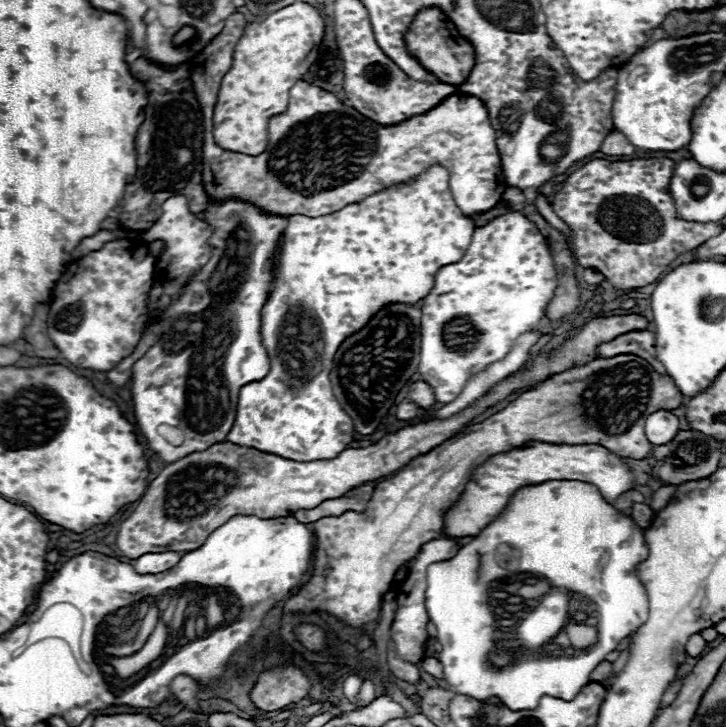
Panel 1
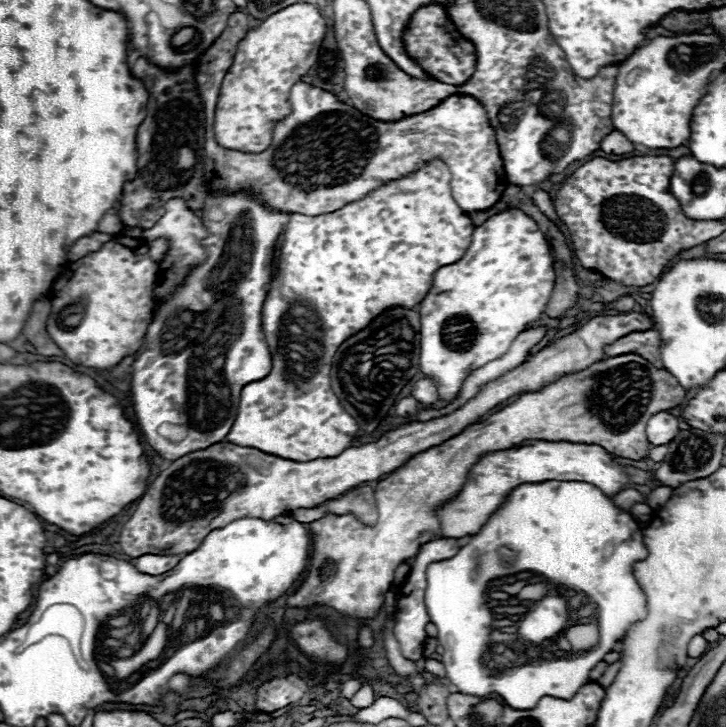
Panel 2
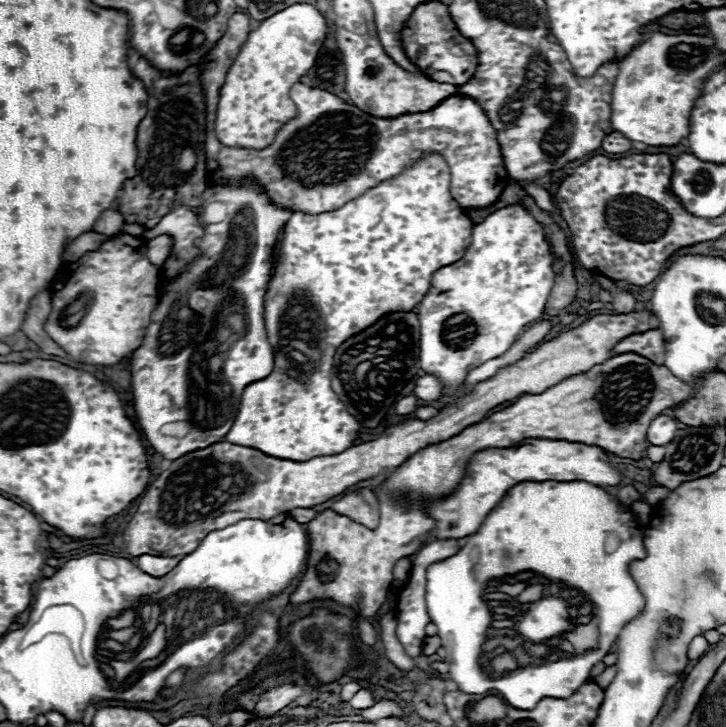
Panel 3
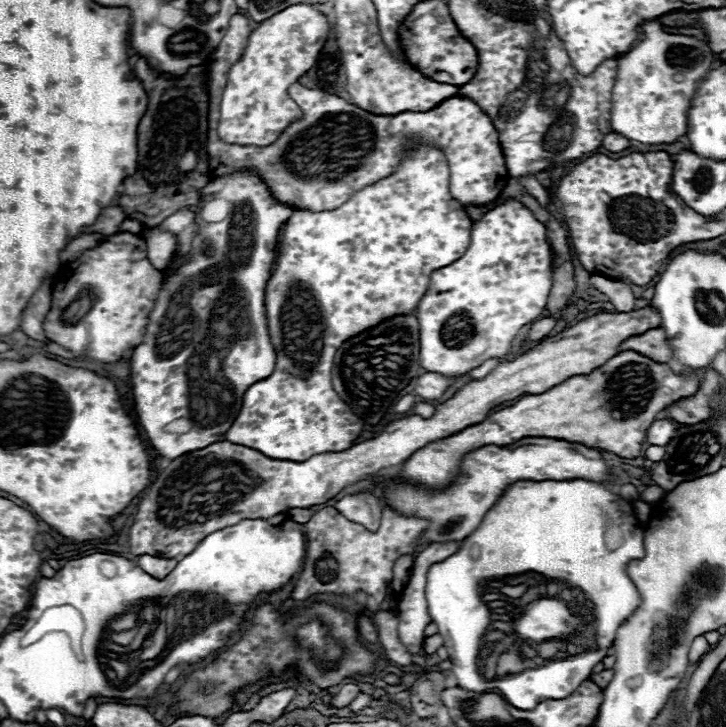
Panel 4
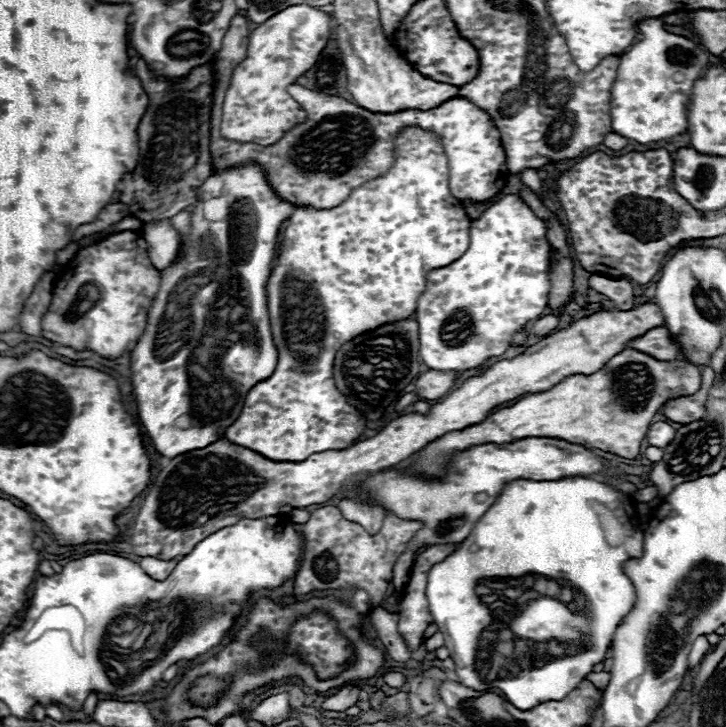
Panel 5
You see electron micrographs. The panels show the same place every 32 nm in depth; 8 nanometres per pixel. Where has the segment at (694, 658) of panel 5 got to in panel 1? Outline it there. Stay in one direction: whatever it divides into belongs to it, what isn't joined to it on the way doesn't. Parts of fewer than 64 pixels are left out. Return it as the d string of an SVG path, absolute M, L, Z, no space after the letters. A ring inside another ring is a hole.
M692 634L692 636L688 638L688 642L686 642L686 652L688 652L688 656L700 656L700 654L704 652L706 644L708 644L708 642L702 638L701 634Z

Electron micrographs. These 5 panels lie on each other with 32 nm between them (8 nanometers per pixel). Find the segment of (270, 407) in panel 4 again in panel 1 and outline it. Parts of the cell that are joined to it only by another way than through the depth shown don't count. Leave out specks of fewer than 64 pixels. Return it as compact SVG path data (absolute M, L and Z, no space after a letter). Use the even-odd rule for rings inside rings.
M442 166L430 168L412 184L392 186L334 214L316 218L290 216L282 234L280 264L272 292L262 310L262 344L270 358L270 372L260 382L240 388L234 428L228 432L226 442L304 462L334 458L346 450L352 442L354 426L332 394L328 378L338 346L346 336L364 328L386 304L416 304L422 300L434 286L438 268L454 264L464 256L472 232L474 224L456 206L448 188L448 172Z

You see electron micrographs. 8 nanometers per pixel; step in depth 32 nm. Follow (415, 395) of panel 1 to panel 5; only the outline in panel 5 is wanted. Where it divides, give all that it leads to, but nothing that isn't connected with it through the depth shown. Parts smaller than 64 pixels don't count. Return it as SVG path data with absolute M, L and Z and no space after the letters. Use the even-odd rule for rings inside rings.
M428 370L424 374L420 374L420 378L416 380L416 394L424 400L438 400L442 398L450 386L454 384L454 380L458 378L458 374L450 372L438 372L438 370Z

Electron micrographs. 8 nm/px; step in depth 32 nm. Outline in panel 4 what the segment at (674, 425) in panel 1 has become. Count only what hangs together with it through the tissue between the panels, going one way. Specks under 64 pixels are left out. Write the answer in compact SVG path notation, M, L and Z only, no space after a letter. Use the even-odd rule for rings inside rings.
M660 418L650 424L646 440L654 446L666 446L674 438L674 434L676 434L676 422L670 418Z

